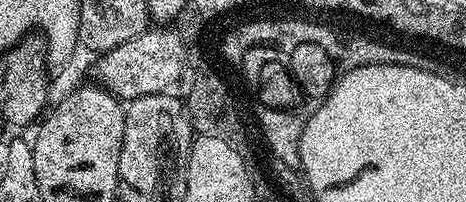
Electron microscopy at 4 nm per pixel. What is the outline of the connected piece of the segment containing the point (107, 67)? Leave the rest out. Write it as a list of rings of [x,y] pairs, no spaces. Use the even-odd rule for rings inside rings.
[[[150,28],[144,33],[135,35],[135,39],[127,39],[119,47],[100,54],[97,60],[97,77],[101,88],[109,90],[114,97],[130,102],[136,97],[151,95],[153,90],[160,89],[165,82],[177,73],[178,57],[181,45],[177,37],[170,33],[153,33]]]

